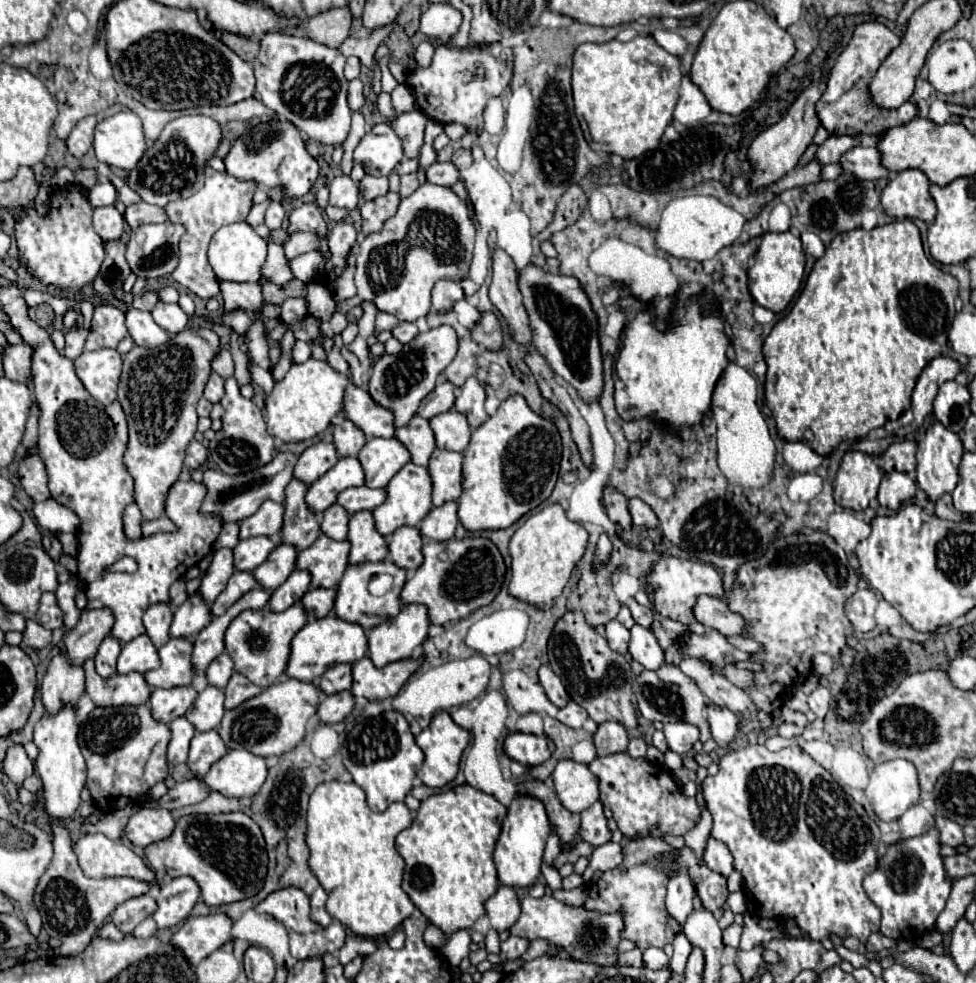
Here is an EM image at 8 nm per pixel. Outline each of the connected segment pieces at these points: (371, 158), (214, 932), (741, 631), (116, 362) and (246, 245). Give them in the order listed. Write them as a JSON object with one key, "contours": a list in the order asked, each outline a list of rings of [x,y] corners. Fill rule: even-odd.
{"contours":[[[[375,124],[355,148],[355,162],[359,162],[365,172],[373,176],[387,176],[401,162],[401,158],[401,138],[389,124]]],[[[219,912],[207,916],[189,916],[185,924],[173,934],[171,942],[197,966],[211,952],[221,948],[231,940],[233,920]]],[[[699,596],[693,614],[697,622],[705,624],[707,628],[715,628],[725,636],[745,636],[745,618],[729,612],[727,604],[719,598]]],[[[111,348],[83,352],[75,358],[75,370],[89,394],[103,406],[117,398],[121,376],[121,354]]],[[[237,222],[223,226],[215,232],[209,244],[209,264],[217,276],[217,280],[229,282],[257,282],[261,278],[261,270],[267,258],[267,242],[247,224]]]]}

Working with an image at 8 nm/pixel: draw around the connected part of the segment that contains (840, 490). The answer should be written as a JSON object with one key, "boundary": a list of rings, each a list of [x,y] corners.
{"boundary":[[[851,450],[843,456],[841,466],[837,470],[835,504],[839,504],[841,508],[849,508],[849,510],[865,510],[869,506],[869,500],[877,496],[879,482],[881,482],[881,472],[879,472],[879,466],[875,464],[873,456],[859,452],[859,450]]]}

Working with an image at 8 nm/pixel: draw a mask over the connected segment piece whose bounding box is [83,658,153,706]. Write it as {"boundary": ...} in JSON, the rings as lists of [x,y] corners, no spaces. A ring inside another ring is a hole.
{"boundary":[[[93,658],[83,664],[87,682],[85,692],[91,694],[95,706],[123,706],[123,704],[147,704],[151,696],[151,686],[141,672],[129,672],[127,676],[101,678],[95,669]]]}

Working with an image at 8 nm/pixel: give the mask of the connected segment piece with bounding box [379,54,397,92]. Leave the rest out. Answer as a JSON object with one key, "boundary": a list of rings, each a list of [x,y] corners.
{"boundary":[[[390,55],[384,56],[382,60],[379,63],[380,69],[381,69],[381,85],[382,85],[382,91],[383,92],[393,92],[393,88],[397,86],[397,80],[391,76],[391,72],[389,72],[388,64]]]}

